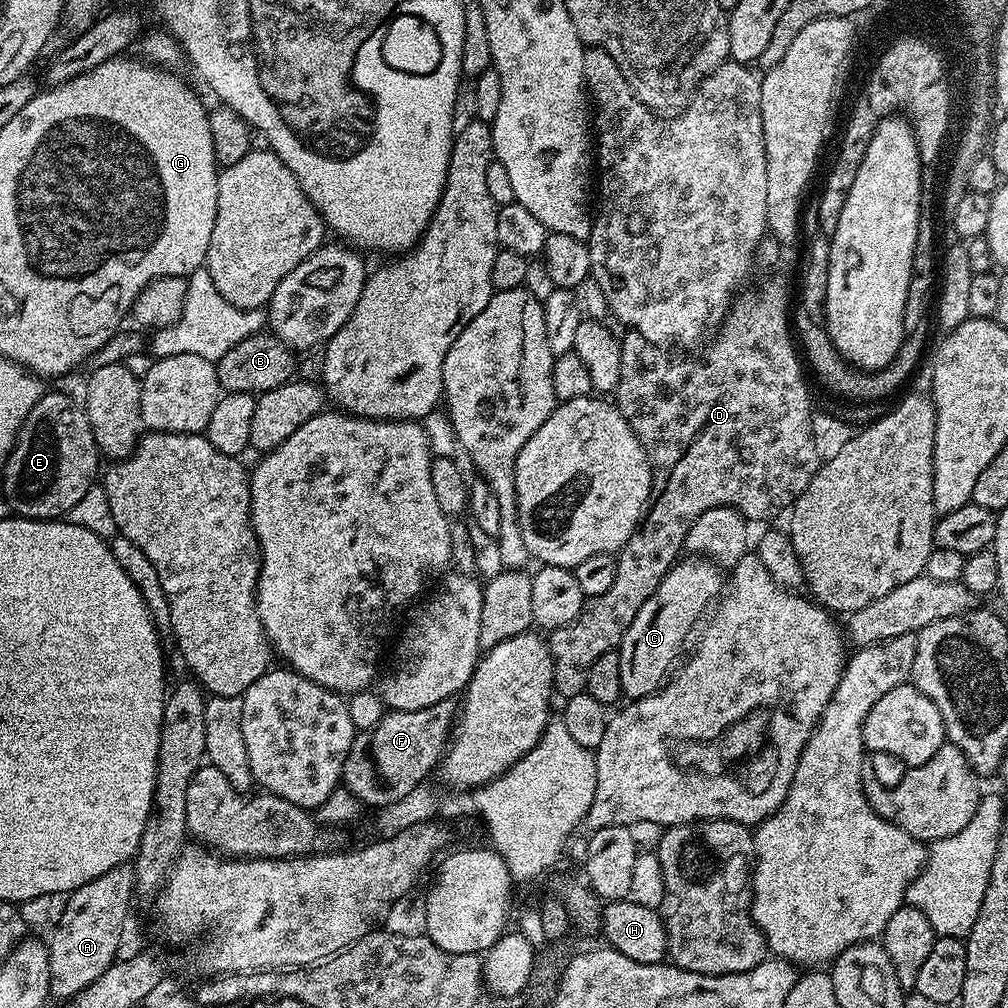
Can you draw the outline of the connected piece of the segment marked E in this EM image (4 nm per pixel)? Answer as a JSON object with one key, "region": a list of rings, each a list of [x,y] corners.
{"region":[[[52,390],[45,391],[43,398],[24,419],[16,444],[2,465],[2,494],[9,509],[27,520],[64,518],[97,483],[100,460],[102,453],[96,444],[88,413],[70,397]]]}

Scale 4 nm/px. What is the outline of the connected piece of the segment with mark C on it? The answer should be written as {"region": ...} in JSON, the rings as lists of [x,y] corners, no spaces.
{"region":[[[684,559],[673,564],[662,578],[658,590],[654,590],[654,594],[650,594],[650,598],[642,602],[642,610],[634,614],[634,622],[630,622],[630,630],[626,630],[620,643],[618,667],[622,690],[629,701],[641,700],[664,687],[673,671],[672,663],[675,662],[684,639],[691,634],[696,619],[709,611],[710,605],[719,597],[726,583],[721,569],[711,560]]]}

